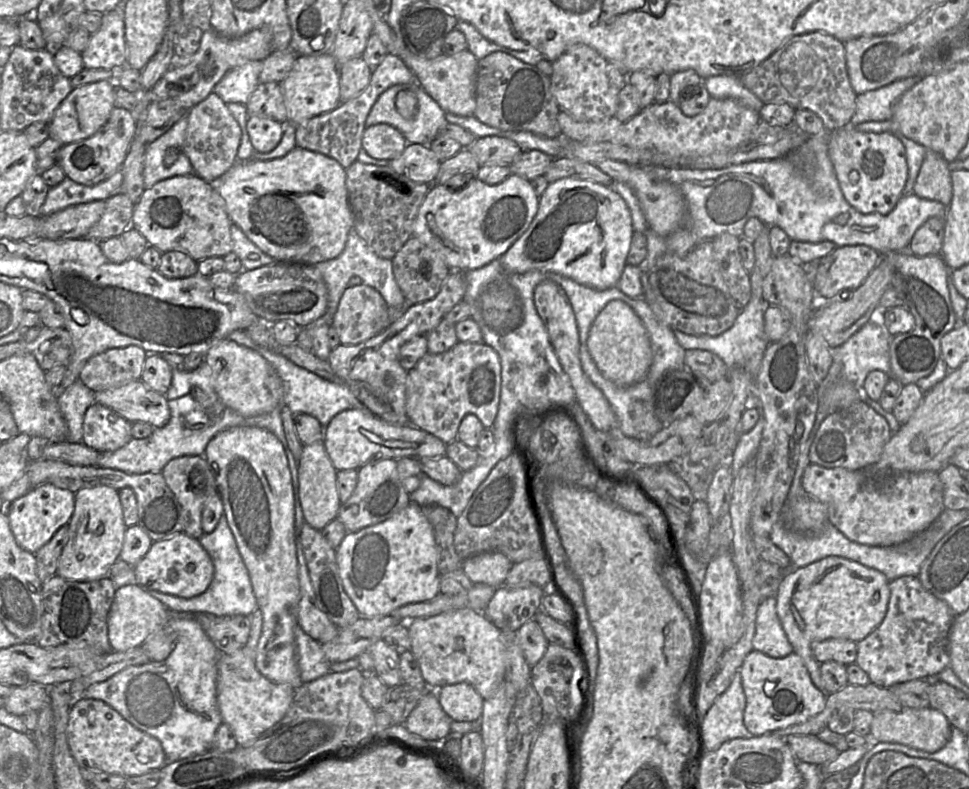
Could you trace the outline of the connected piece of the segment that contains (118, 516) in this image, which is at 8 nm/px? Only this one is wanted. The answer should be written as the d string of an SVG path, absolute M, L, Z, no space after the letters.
M108 486L79 490L75 493L75 509L68 523L68 541L62 550L57 574L78 582L107 577L111 567L119 559L126 528L119 491Z

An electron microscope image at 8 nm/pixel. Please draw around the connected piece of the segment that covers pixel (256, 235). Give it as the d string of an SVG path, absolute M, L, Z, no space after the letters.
M295 146L288 154L272 160L245 160L237 161L224 174L210 183L224 199L228 216L232 223L236 224L244 234L259 249L273 257L277 262L292 262L314 265L318 262L334 259L344 250L348 235L354 228L353 214L349 205L348 191L346 187L346 169L335 159L322 153Z

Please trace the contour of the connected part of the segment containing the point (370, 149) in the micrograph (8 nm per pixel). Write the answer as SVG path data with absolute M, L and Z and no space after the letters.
M388 124L366 127L362 137L362 149L378 160L393 160L399 157L407 144L402 133Z

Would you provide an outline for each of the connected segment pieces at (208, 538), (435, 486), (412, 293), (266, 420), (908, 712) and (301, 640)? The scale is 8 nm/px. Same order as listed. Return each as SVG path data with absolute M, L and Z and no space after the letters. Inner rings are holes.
M224 514L221 516L215 530L209 534L203 533L199 541L211 557L214 565L214 577L208 589L193 598L181 598L157 591L148 591L148 593L171 612L212 614L215 616L251 616L254 610L258 608L258 604L247 568Z
M496 259L481 268L464 272L464 278L467 287L463 301L471 308L470 318L480 327L483 343L498 353L501 362L500 400L497 416L491 427L494 448L489 454L482 455L472 469L462 472L455 484L445 486L424 474L419 487L410 494L411 501L421 508L439 505L450 510L457 518L493 467L513 452L519 451L515 439L515 424L521 416L544 416L576 402L575 391L559 363L534 304L534 290L546 279L546 273L540 270L522 274L508 273L500 259Z
M410 237L392 259L393 274L408 305L434 298L451 270L440 254Z
M155 352L147 353L149 355L161 355L171 366L172 369L172 382L168 392L165 394L168 401L168 406L170 409L170 419L169 422L162 428L156 428L153 430L152 434L144 439L132 439L125 444L123 447L119 448L116 451L109 453L100 453L99 460L97 462L97 467L100 468L110 468L115 470L120 470L127 472L129 474L145 474L145 473L160 473L164 467L174 458L182 456L203 456L208 442L220 433L223 430L239 427L239 426L255 426L266 429L274 434L281 442L283 449L287 456L287 461L289 469L292 476L293 490L294 490L294 502L295 502L295 529L296 529L296 544L297 544L297 535L298 532L305 524L304 514L301 507L298 489L298 469L297 462L293 456L293 453L288 447L287 440L285 437L285 432L283 429L283 423L281 419L280 410L275 409L271 412L264 413L261 415L256 415L252 417L244 417L242 414L237 411L225 406L217 395L214 386L212 384L212 371L209 365L204 361L197 369L193 371L187 371L184 367L184 356L178 354L164 353L158 354ZM193 389L202 390L210 399L213 404L213 419L209 419L209 416L205 413L199 403L197 403L194 398L189 394Z
M909 708L901 711L882 710L874 713L869 741L900 743L926 752L942 749L951 737L951 724L944 714L933 708Z
M299 625L294 628L296 658L302 683L311 682L330 672L322 645L304 633Z

